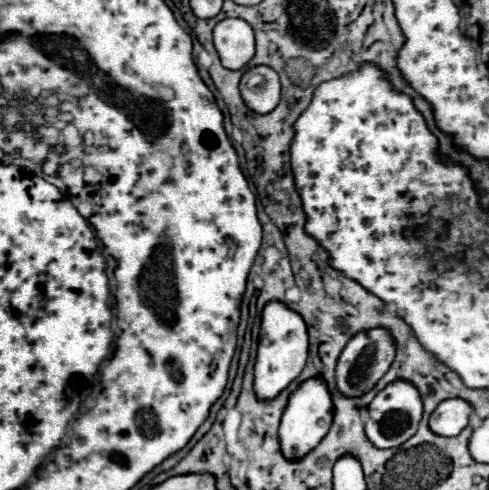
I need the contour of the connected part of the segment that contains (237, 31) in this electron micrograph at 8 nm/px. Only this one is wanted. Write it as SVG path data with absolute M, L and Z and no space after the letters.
M225 18L213 30L213 42L221 64L229 70L241 70L255 54L253 28L241 18Z

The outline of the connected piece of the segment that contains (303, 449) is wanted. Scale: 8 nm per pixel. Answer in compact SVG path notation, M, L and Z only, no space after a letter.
M315 376L301 382L297 390L291 392L287 408L281 418L281 426L279 426L279 440L281 440L283 456L293 460L311 452L321 442L321 438L329 432L331 422L333 422L333 402L331 402L331 394L323 376Z

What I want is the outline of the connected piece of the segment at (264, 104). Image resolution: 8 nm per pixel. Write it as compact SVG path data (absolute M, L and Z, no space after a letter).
M269 66L249 68L241 78L241 96L257 114L267 114L279 104L279 90L279 74Z

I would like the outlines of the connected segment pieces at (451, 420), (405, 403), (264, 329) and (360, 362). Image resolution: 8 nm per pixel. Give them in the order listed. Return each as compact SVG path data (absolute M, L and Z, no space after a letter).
M463 398L443 400L429 418L429 428L439 436L457 436L467 424L473 406Z
M399 378L387 384L369 404L369 420L365 424L365 434L377 448L397 448L417 432L421 416L423 416L421 392L411 382Z
M271 300L265 304L261 314L261 334L259 334L259 348L255 360L255 392L261 398L273 398L277 392L289 386L305 366L307 360L307 326L303 318L293 312L287 304L279 300Z
M383 326L371 328L367 332L357 332L347 346L343 348L339 362L337 362L337 388L339 392L343 392L345 396L361 396L365 392L369 392L377 380L389 370L393 358L395 358L395 338L391 336L391 332Z

